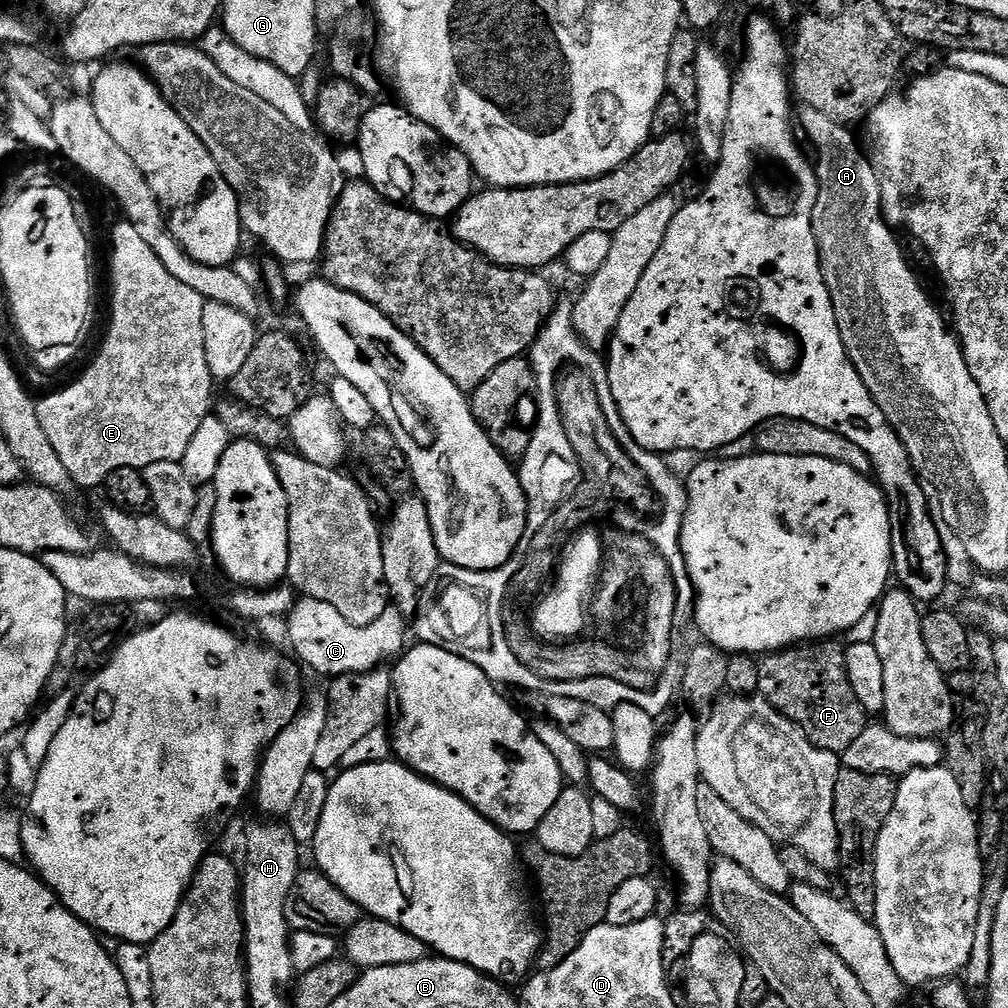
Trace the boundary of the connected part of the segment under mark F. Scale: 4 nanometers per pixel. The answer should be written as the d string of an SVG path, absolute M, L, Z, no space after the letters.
M836 638L805 642L759 657L758 693L806 734L814 746L842 754L862 734L866 713L846 674L845 645Z

